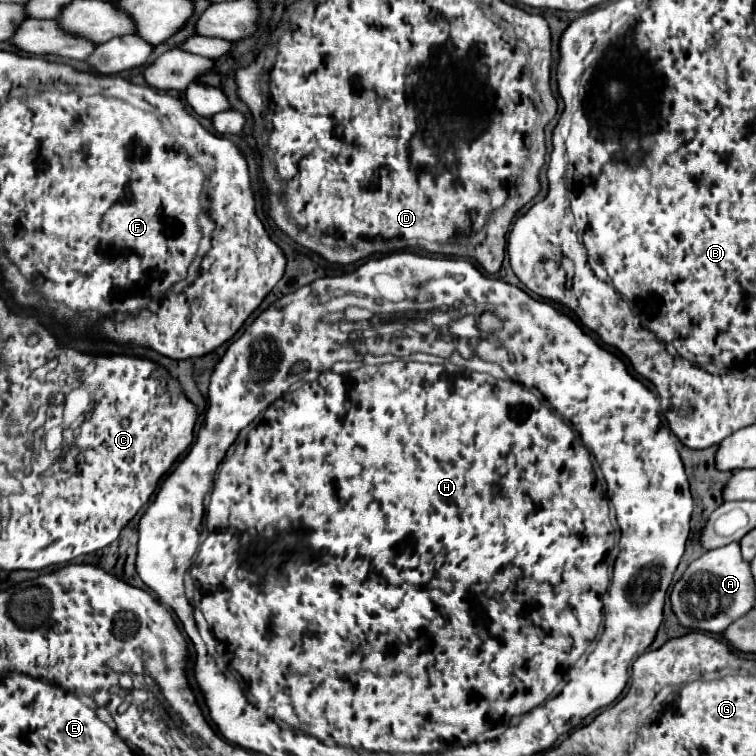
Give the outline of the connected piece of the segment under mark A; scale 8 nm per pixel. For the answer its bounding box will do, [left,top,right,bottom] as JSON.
[671,544,753,634]

